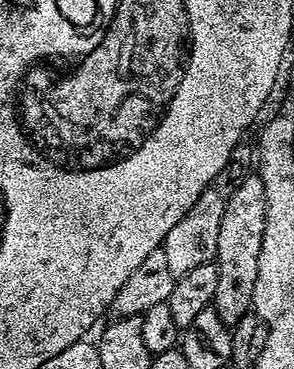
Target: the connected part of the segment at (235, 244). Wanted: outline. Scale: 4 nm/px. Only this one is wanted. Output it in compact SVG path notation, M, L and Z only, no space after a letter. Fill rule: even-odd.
M250 175L235 187L231 196L225 198L223 221L219 223L219 243L215 264L219 280L211 308L227 326L239 323L243 315L253 308L255 295L255 275L259 275L259 251L263 247L263 227L265 226L265 192L260 177Z

